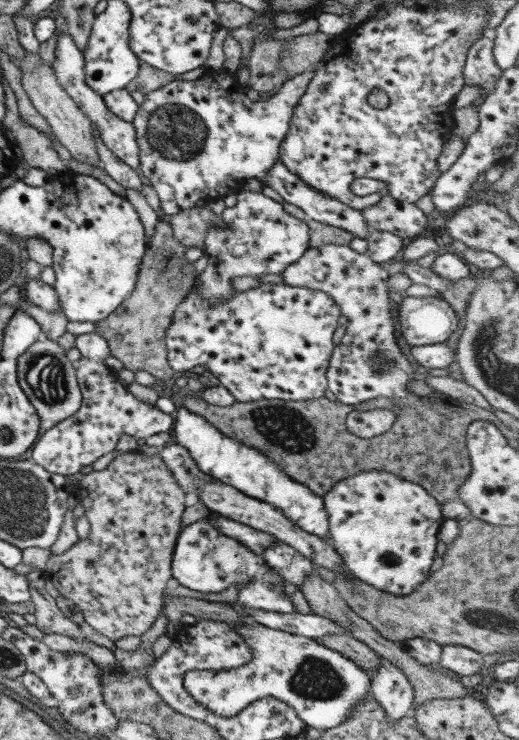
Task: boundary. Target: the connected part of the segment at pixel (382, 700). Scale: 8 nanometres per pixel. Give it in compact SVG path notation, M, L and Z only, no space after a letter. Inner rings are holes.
M380 657L380 668L366 672L371 678L371 694L385 710L386 720L390 724L411 713L413 686L401 668Z

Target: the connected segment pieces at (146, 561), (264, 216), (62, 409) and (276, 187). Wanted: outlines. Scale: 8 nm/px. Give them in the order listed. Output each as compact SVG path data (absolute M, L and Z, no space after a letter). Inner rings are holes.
M140 452L119 454L106 469L88 473L79 481L78 486L81 486L80 492L78 492L78 498L80 498L79 503L85 508L84 516L86 516L90 522L90 533L87 539L79 539L79 541L74 544L72 548L64 552L64 554L51 555L44 570L44 576L57 585L60 596L70 599L76 606L79 606L83 612L86 623L92 628L95 628L99 633L110 638L110 640L113 640L113 642L124 638L124 636L140 637L152 628L152 624L154 624L154 621L158 618L161 611L164 610L164 596L173 584L172 559L179 534L181 533L180 531L182 531L183 528L181 519L186 506L184 503L186 493L177 483L177 480L173 477L166 463L160 459L160 456L146 456L146 454Z
M242 189L235 195L238 201L236 205L234 207L226 207L221 214L226 228L212 225L208 229L203 242L207 265L201 273L197 273L194 285L197 287L197 292L201 294L201 298L203 298L203 302L207 306L232 298L236 291L233 281L238 276L258 277L263 274L277 276L282 274L285 268L297 262L310 248L309 226L307 222L288 214L284 210L282 203L274 201L258 191L245 191Z
M42 336L29 346L17 360L17 378L24 395L34 406L36 414L42 422L58 424L66 418L74 416L82 405L83 397L78 387L76 369L66 357L64 350L57 340L53 341Z
M281 162L274 164L269 170L266 178L264 178L263 187L270 187L272 190L278 192L286 202L301 208L311 220L321 222L322 224L329 224L330 226L341 228L342 230L347 230L356 238L367 238L367 235L371 230L362 211L354 210L347 204L340 202L338 199L312 189L312 187L306 185L306 183L300 179L300 176L292 174L292 172L290 172L290 170Z

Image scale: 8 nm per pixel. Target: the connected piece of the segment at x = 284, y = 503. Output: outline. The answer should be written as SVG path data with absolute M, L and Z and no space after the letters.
M179 407L174 413L171 434L176 436L176 443L188 450L190 458L196 462L202 472L211 474L220 482L233 486L245 495L267 502L294 522L294 526L322 538L329 536L328 512L323 497L314 494L308 487L290 478L280 466L272 463L262 452L242 445L228 438L218 428L185 407Z

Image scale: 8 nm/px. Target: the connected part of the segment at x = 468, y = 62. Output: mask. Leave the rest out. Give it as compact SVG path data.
M478 38L467 54L463 68L465 85L479 86L483 90L483 95L473 100L473 106L478 107L485 101L503 73L502 67L496 64L493 51L494 42L490 38Z

